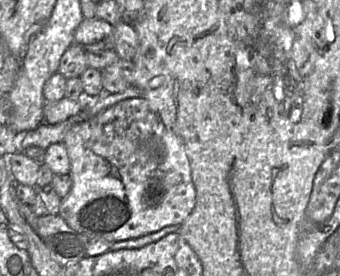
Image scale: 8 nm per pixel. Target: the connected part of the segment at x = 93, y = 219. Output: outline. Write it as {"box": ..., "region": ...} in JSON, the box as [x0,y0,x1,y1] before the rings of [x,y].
{"box":[58,98,196,242],"region":[[[144,98],[120,101],[77,123],[63,141],[70,160],[71,191],[62,198],[58,214],[82,235],[116,242],[137,238],[170,225],[181,225],[196,203],[191,167],[181,138],[168,128]]]}

